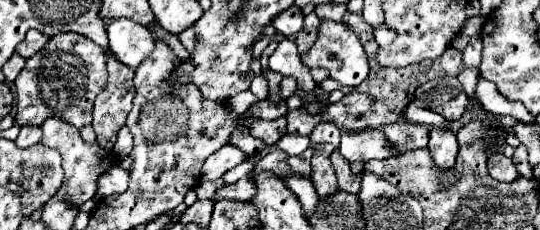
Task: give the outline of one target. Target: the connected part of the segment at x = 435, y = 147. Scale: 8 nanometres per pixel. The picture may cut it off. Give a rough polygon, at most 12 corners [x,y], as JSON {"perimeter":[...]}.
{"perimeter":[[431,129],[429,153],[441,169],[451,169],[459,153],[457,137]]}

